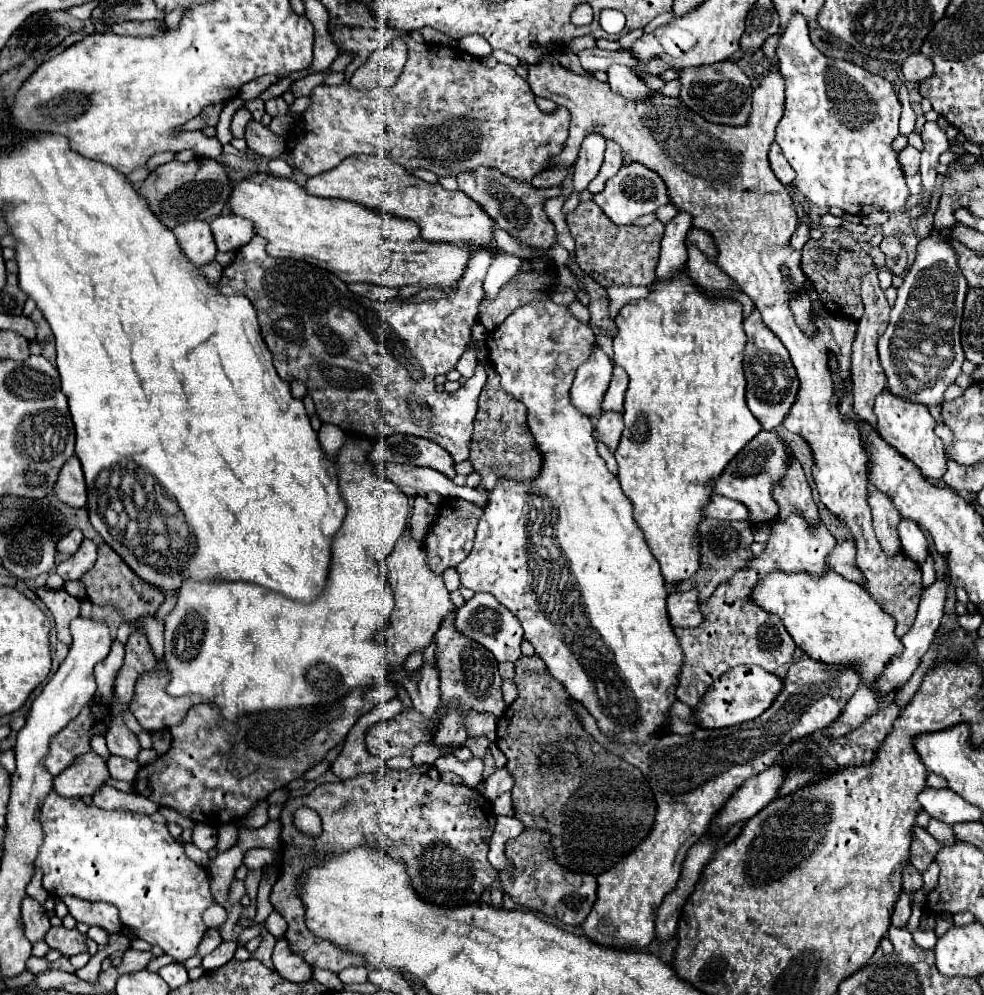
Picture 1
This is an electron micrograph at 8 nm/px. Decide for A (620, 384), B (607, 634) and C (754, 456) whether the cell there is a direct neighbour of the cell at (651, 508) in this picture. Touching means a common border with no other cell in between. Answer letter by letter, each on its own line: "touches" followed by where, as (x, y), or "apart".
A: touches (627, 384)
B: touches (642, 533)
C: touches (730, 461)

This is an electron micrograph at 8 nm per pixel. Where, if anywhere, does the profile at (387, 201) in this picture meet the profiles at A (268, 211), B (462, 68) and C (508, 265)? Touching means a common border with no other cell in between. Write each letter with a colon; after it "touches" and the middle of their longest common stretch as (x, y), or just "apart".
A: touches (380, 212)
B: touches (364, 154)
C: touches (488, 242)

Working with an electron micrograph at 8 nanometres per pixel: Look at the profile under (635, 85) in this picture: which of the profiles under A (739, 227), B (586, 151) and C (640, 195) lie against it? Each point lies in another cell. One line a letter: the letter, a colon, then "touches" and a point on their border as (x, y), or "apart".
A: touches (627, 97)
B: apart
C: apart

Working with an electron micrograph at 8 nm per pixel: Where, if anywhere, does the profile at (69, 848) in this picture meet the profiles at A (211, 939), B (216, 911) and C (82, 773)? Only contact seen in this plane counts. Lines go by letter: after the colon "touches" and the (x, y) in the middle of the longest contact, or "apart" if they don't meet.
A: touches (201, 941)
B: touches (203, 911)
C: touches (66, 797)

